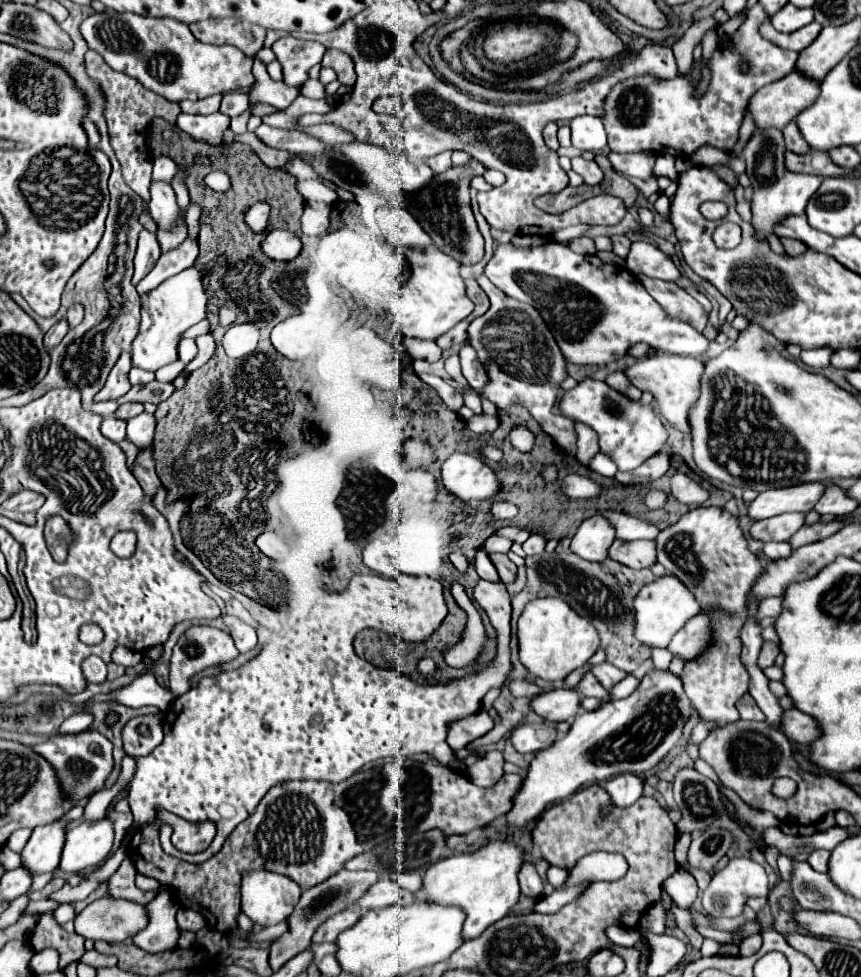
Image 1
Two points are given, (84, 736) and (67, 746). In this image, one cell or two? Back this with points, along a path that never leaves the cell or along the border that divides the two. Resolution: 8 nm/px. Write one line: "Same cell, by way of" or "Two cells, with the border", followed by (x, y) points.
Same cell, by way of (79, 748)

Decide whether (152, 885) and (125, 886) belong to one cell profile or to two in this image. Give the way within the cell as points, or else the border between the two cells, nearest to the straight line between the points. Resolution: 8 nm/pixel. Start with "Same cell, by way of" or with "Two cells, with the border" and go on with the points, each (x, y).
Two cells, with the border (138, 872), (135, 877), (135, 885), (139, 889), (142, 889), (143, 891), (158, 892)

